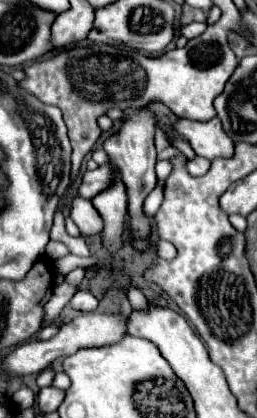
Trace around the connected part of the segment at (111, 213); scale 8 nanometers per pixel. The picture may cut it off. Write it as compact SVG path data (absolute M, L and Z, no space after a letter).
M117 172L117 182L93 198L93 206L99 210L105 222L105 230L101 234L105 246L111 252L115 252L121 246L119 236L123 232L127 218L127 192L125 192L125 184L119 178L119 172Z

